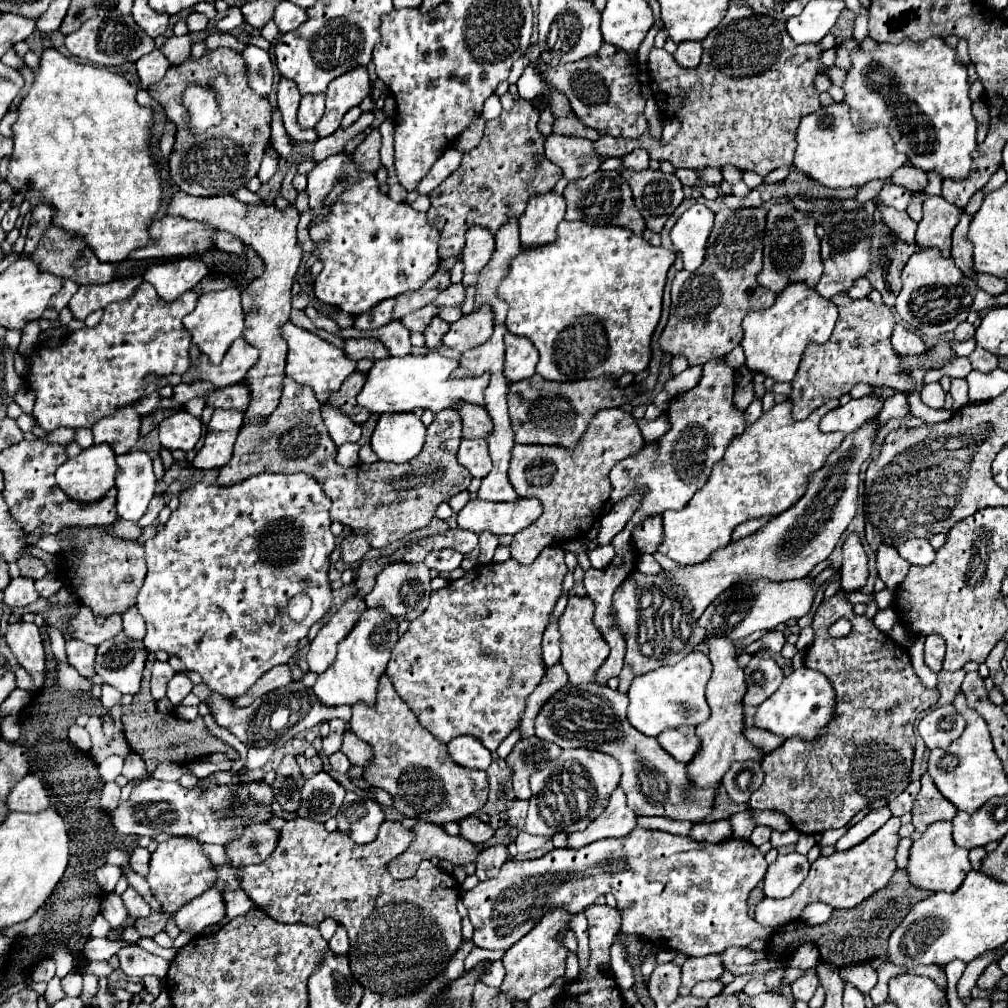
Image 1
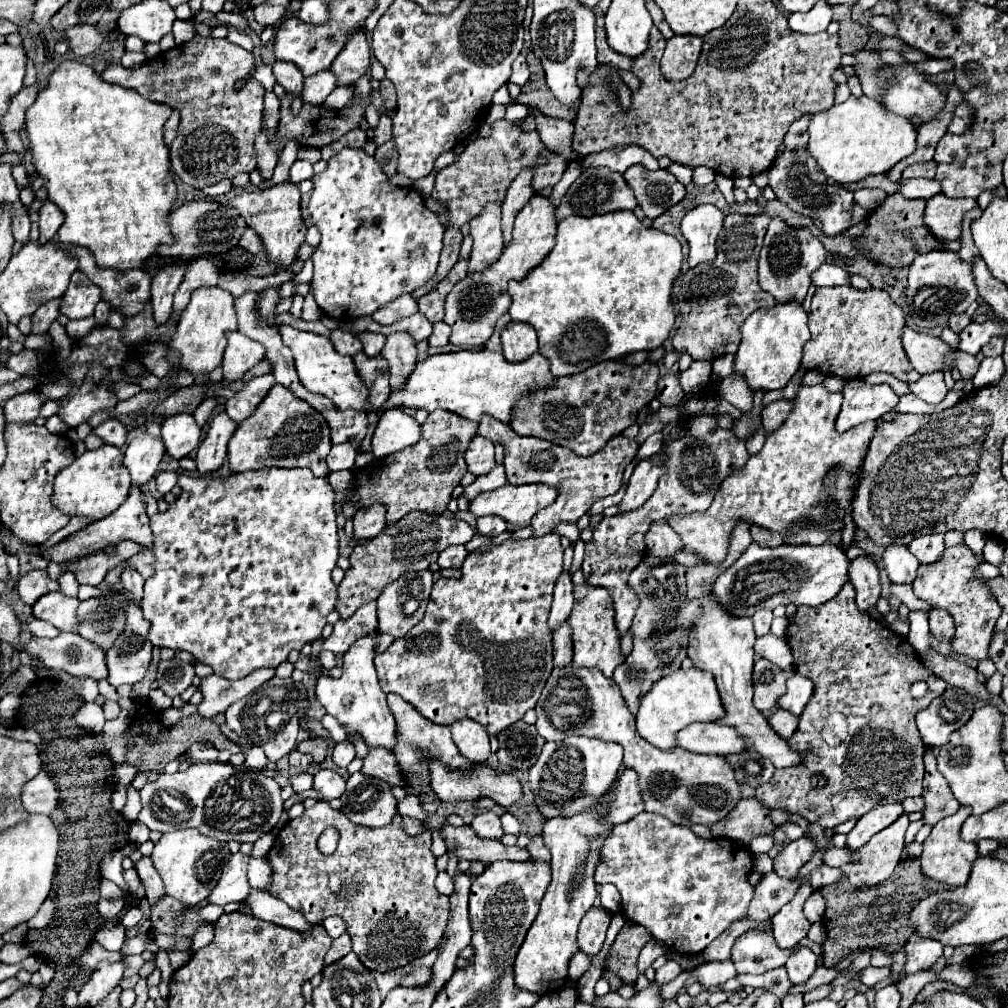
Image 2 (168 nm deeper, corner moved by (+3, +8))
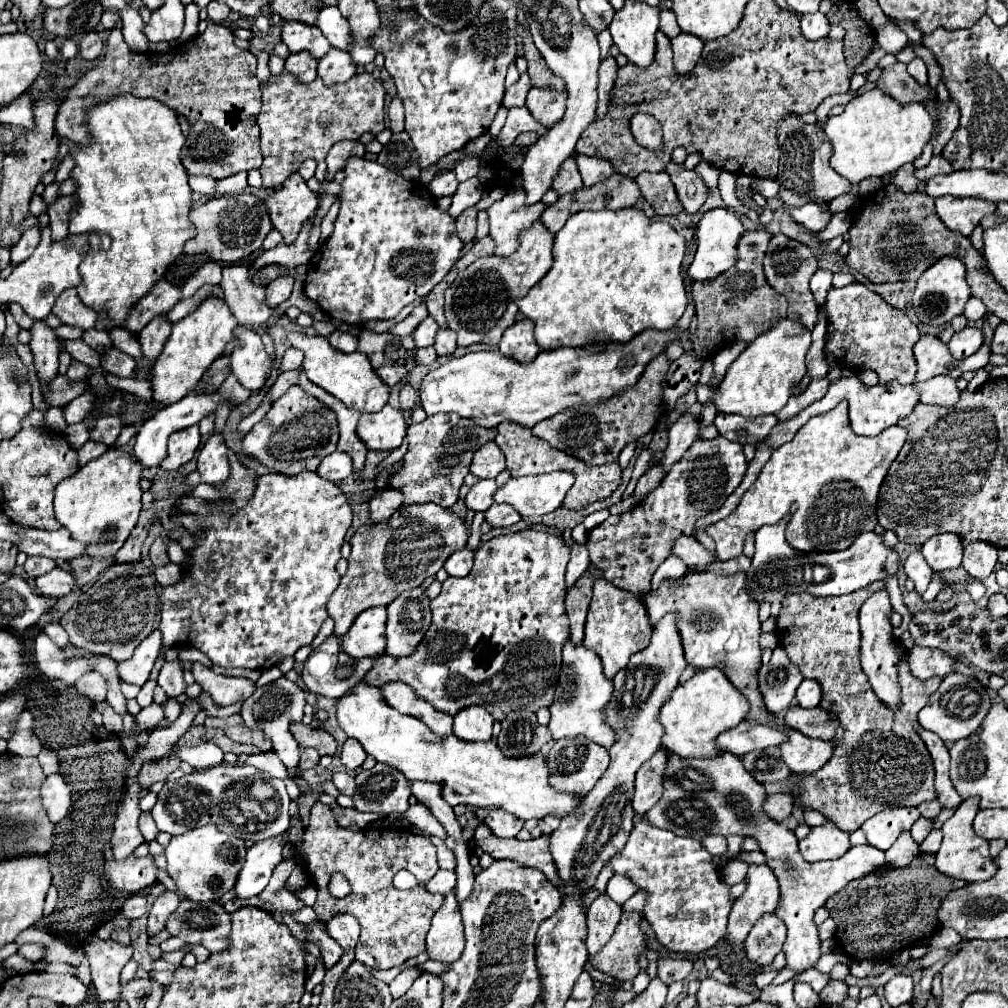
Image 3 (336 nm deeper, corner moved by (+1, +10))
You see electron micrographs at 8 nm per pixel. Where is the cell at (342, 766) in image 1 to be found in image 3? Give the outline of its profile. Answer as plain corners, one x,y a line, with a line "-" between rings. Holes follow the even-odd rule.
347,738
347,742
343,744
343,750
341,750
343,766
355,770
363,764
365,758
367,758
367,752
361,748
361,744
357,744
357,740
353,740
353,738

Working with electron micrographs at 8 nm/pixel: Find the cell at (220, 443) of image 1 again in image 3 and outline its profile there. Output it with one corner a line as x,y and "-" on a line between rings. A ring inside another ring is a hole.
211,434
205,442
203,450
197,458
197,470
201,474
201,482
219,486
229,476
229,462
227,462
227,446
221,434

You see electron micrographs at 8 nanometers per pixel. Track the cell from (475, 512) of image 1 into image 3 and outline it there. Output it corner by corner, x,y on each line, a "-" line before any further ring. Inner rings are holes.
551,472
539,476
511,478
501,486
493,500
511,504
523,518
537,518
561,506
565,494
573,486
571,472

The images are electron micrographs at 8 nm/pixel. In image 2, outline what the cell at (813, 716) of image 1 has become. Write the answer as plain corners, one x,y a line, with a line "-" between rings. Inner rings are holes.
793,674
787,680
787,692
779,698
779,708
789,710
795,716
799,716
811,696
813,696
813,684
811,684
811,680
803,678
799,674

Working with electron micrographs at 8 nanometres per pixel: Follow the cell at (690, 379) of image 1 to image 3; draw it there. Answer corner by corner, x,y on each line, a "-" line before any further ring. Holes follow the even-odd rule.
781,318
769,330
759,334
729,366
725,380
719,390
709,390
706,384
697,383
697,400
701,404
713,400
717,412
741,414
741,416
763,416
775,414
787,404
791,388
805,376
805,354
811,346
811,330
797,318

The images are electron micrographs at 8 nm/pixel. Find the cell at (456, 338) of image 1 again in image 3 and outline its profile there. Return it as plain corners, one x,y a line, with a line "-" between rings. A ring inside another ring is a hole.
535,220
529,228
519,234
521,246
511,256
489,256
475,260
469,268
457,274
455,282
445,290
445,316
447,326
457,332
457,344
469,346
483,342
497,346
505,328
515,322
517,304
515,300
525,296
531,286
535,286
553,264
553,234
545,224

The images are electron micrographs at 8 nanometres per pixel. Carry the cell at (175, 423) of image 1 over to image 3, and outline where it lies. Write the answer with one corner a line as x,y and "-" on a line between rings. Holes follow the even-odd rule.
191,426
191,428
183,428
183,430
177,430
169,436
169,454
167,458
163,460
161,468
165,470
177,470
179,466
183,466
185,462
189,462
197,448
199,448
199,442
201,442
201,436
199,436
199,426

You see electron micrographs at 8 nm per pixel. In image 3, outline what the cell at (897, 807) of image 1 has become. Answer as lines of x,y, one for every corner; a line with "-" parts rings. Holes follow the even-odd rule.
931,800
931,802
923,802
923,804
919,804
917,810
919,810
921,816
925,816
925,818
933,818
933,816
937,816
937,814
941,812
941,804
939,804
937,800

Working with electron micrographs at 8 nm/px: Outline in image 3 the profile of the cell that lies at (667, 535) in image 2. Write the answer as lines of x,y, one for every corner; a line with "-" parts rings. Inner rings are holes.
679,536
671,548
671,554
681,558
689,568
705,568
707,564
717,560
693,536

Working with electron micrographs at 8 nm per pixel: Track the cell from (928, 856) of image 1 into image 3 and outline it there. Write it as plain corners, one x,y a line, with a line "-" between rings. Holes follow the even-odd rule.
967,798
957,810
955,814
943,824
941,832
943,832
943,842
941,842
941,848
939,852
935,854
935,868
945,874
945,876
951,876
951,878
957,878
957,880
965,880
965,882
981,882
981,880
987,880
993,876
995,872
995,864
993,864
993,858
989,856
989,842
985,838
979,838
973,828
971,828
971,822
975,818
975,814
979,812
977,810
977,804
979,800
977,798

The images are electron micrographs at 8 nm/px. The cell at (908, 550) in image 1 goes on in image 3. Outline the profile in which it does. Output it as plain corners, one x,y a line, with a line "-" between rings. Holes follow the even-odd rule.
937,534
931,536
923,546
921,552
927,560
927,564
935,570
949,570
949,568
957,568
961,564
961,556
963,556
963,544
961,538
953,536
953,534

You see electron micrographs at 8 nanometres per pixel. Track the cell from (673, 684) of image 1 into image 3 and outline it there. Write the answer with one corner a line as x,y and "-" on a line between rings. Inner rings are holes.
719,668
697,670
693,678
679,684
671,692
659,710
659,722
665,728
663,748
685,758
717,756
721,750
717,750
713,744
715,736
737,726
745,718
747,710
749,704
745,704
745,698
729,684

